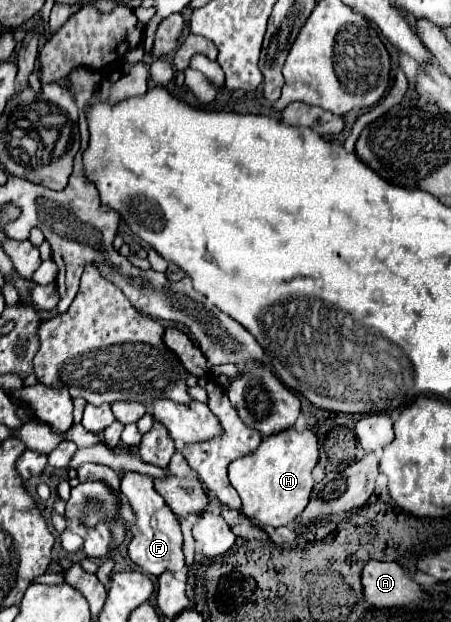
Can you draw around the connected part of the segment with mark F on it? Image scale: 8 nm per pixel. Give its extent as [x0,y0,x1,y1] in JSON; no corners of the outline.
[121,471,185,577]

